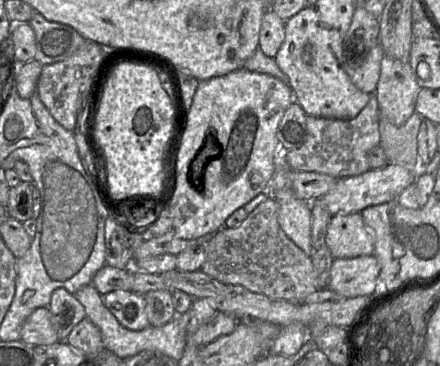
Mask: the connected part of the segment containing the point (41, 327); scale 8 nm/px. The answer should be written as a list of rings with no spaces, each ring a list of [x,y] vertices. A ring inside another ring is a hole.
[[[48,307],[36,309],[26,319],[21,329],[20,341],[40,346],[52,345],[60,341]]]

